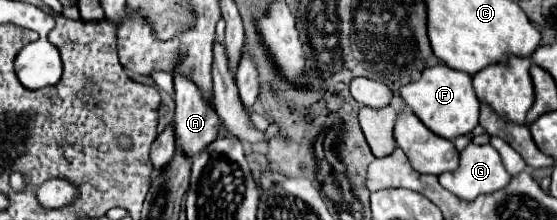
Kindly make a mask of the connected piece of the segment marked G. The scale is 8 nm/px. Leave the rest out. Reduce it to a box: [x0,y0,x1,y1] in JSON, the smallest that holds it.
[439,143,511,201]

